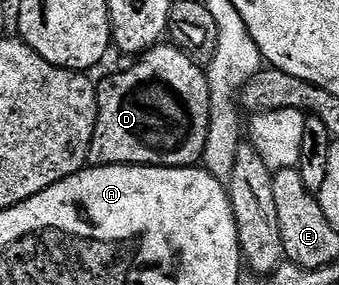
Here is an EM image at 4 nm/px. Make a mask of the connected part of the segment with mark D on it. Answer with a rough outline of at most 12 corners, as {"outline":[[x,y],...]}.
{"outline":[[157,44],[96,87],[88,166],[194,166],[205,67]]}

